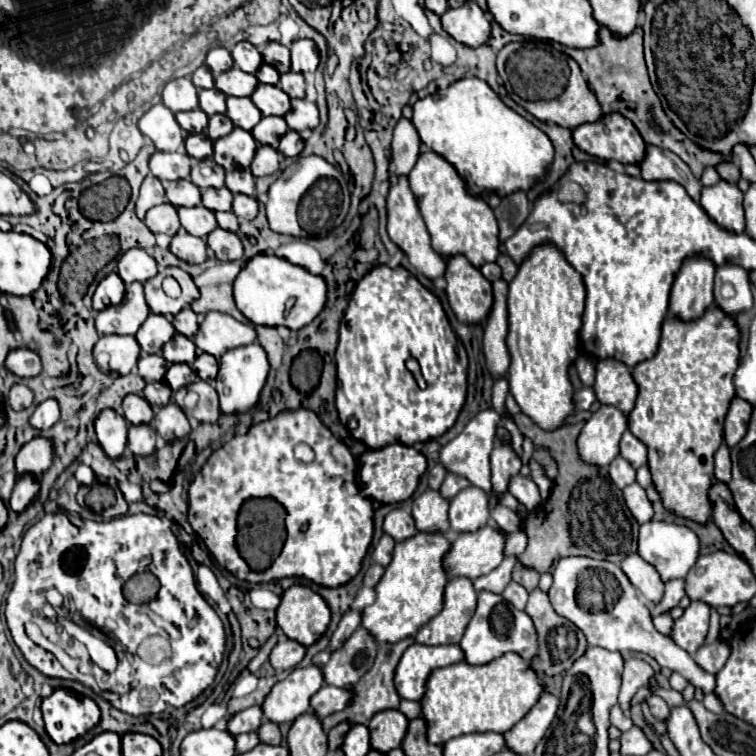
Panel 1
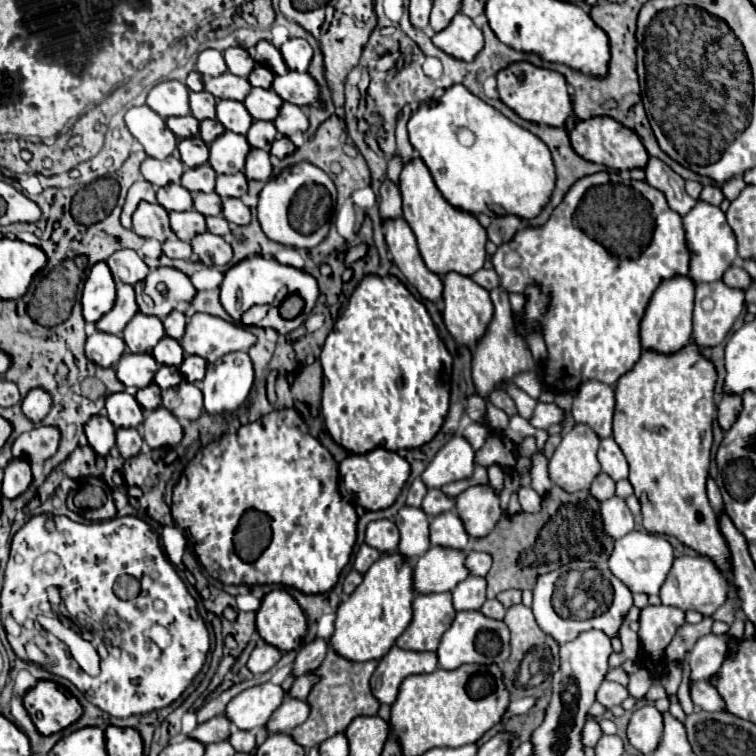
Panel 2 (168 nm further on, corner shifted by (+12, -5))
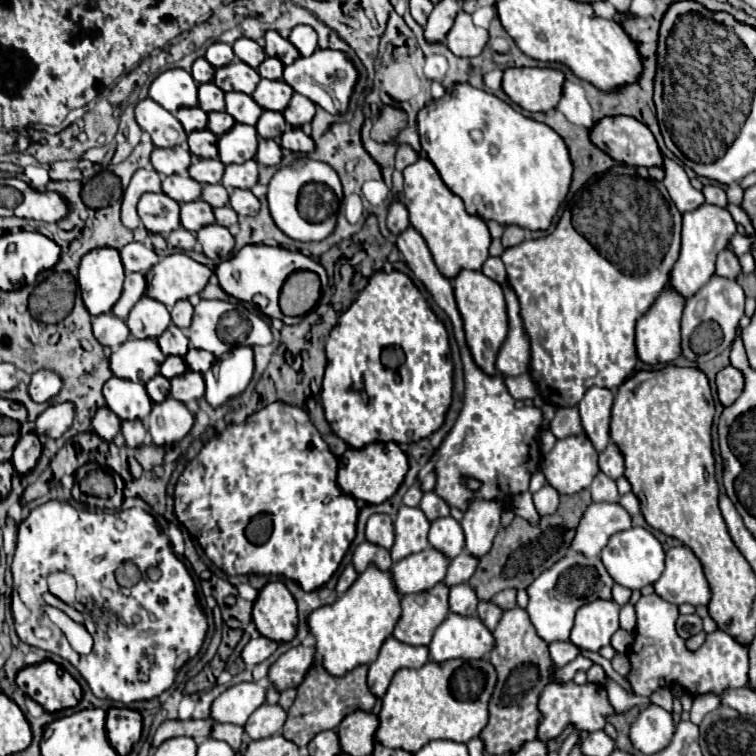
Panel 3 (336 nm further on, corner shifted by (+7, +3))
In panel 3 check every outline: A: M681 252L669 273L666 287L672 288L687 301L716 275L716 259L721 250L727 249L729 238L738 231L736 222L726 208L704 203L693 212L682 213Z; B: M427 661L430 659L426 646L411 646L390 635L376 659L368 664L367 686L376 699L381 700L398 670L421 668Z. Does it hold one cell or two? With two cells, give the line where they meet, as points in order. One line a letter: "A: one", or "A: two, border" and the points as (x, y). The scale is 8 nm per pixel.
A: one
B: one

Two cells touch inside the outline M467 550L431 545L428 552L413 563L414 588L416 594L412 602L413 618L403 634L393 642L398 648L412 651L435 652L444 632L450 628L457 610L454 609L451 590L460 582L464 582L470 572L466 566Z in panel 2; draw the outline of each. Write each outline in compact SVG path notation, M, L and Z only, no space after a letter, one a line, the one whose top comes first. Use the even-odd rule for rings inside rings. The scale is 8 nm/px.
M431 545L428 552L413 563L416 593L451 592L464 582L470 572L466 566L467 550Z
M451 592L416 593L412 606L412 622L393 643L404 650L436 653L441 637L457 614Z

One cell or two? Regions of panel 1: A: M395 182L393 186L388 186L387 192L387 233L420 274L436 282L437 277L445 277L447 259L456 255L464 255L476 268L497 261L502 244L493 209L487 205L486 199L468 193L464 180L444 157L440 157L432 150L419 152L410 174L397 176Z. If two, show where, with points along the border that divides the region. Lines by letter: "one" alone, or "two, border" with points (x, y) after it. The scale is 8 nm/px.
A: two, border (407, 176), (410, 190), (429, 234), (431, 246), (441, 256), (447, 258)

